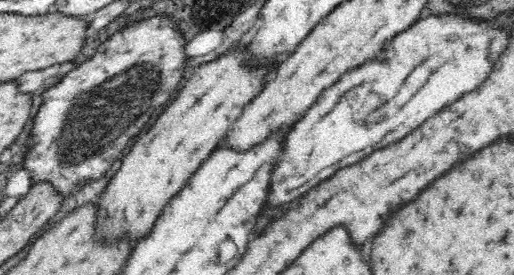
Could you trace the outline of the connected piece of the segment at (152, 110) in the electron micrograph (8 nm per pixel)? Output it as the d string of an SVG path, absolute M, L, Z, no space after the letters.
M155 16L131 24L115 32L84 62L52 83L41 95L41 105L33 118L31 142L22 160L23 171L31 178L31 186L49 182L56 195L67 200L87 181L103 178L121 151L141 129L164 110L177 91L185 69L185 38L175 30L175 22Z

